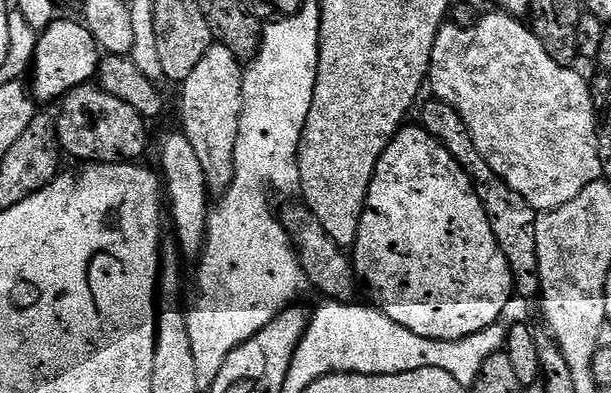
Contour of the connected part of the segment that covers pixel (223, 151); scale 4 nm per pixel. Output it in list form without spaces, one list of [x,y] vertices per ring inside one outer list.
[[[217,42],[211,44],[208,54],[200,58],[196,70],[181,81],[182,88],[182,124],[180,131],[192,142],[200,166],[204,170],[206,187],[211,193],[221,194],[228,190],[234,177],[234,155],[236,138],[240,130],[242,113],[243,65],[228,50]]]

